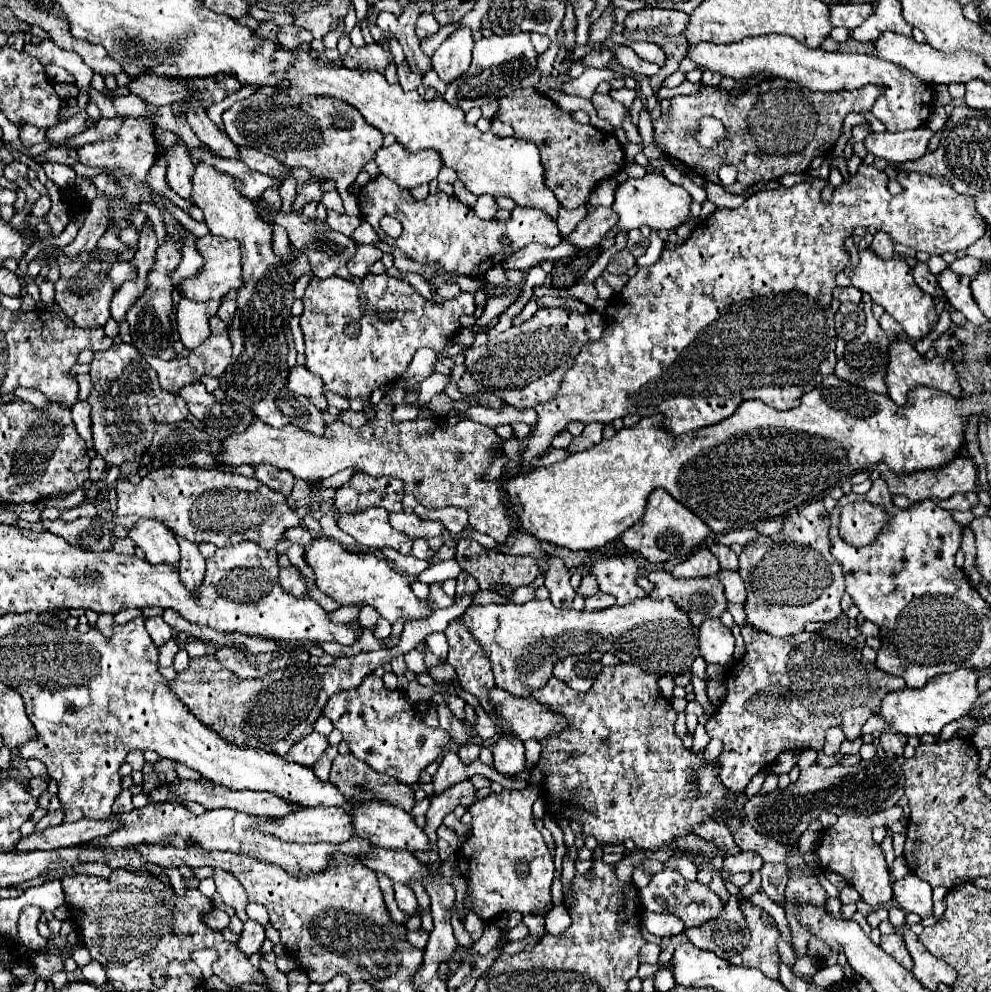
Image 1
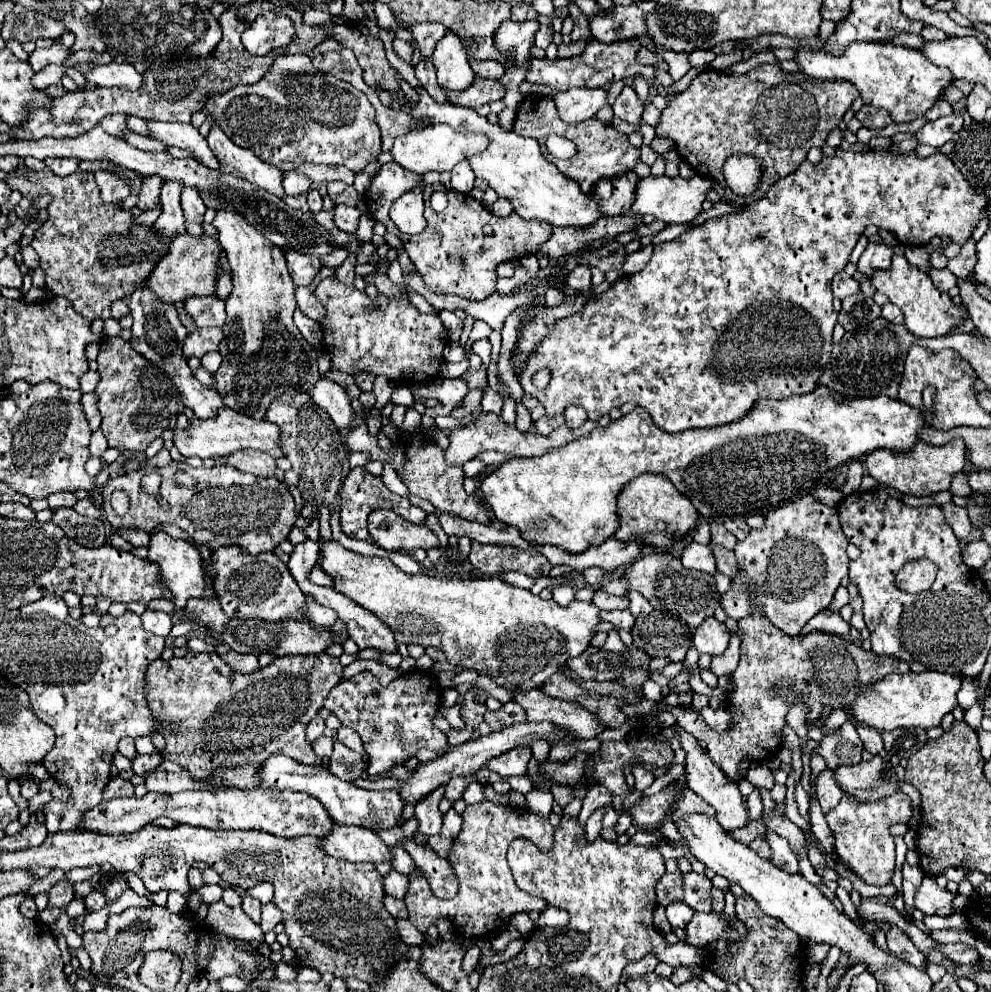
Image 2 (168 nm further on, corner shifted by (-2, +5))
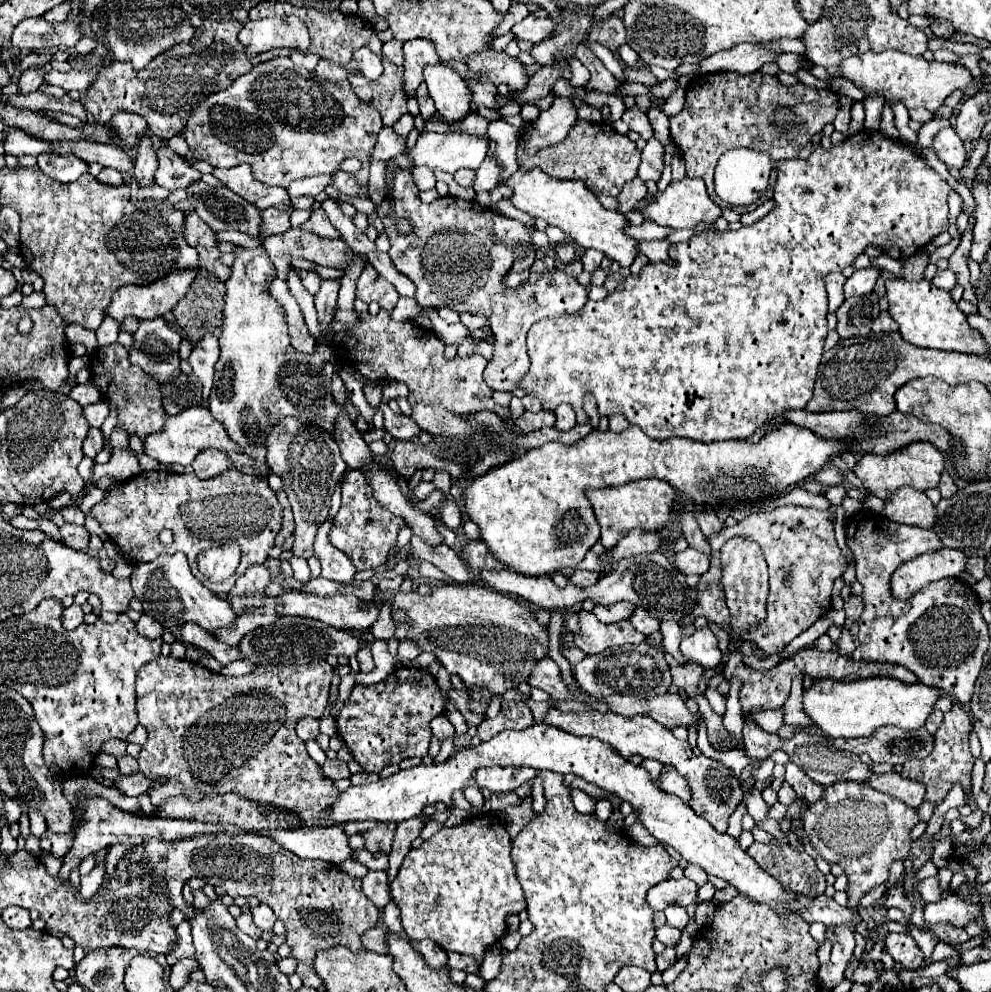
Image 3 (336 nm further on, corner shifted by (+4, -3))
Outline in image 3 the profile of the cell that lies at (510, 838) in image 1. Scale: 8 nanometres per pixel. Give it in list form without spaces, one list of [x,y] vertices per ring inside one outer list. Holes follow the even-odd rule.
[[[491,813],[467,819],[457,827],[443,827],[431,839],[423,841],[419,849],[411,849],[399,869],[397,879],[391,883],[393,901],[401,909],[405,935],[415,941],[431,939],[443,951],[465,953],[481,963],[487,947],[505,935],[507,915],[521,913],[525,909],[523,890],[517,880],[510,852],[511,837],[501,827],[501,821]]]

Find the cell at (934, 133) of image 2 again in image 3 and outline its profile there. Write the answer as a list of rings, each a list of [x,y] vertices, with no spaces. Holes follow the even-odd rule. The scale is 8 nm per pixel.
[[[953,127],[943,129],[935,141],[933,141],[933,149],[939,155],[939,159],[943,163],[947,163],[947,167],[955,167],[961,169],[967,165],[967,153],[963,147],[963,141],[959,139],[959,135],[955,133]]]

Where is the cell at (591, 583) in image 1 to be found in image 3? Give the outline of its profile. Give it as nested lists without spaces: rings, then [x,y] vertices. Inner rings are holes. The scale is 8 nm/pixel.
[[[575,569],[573,575],[569,577],[569,581],[577,587],[591,587],[599,581],[599,573],[595,571],[581,571],[581,569]]]

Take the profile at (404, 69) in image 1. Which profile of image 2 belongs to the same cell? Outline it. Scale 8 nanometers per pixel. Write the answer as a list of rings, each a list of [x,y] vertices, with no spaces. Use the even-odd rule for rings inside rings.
[[[393,39],[393,49],[395,49],[395,53],[403,59],[403,61],[407,61],[407,63],[411,63],[411,57],[413,57],[413,49],[411,49],[411,45],[409,43],[405,43],[405,41],[401,41],[401,39]]]

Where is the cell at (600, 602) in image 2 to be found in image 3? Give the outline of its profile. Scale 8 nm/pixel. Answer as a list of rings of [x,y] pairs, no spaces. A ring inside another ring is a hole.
[[[621,601],[621,603],[615,603],[615,605],[597,605],[593,609],[595,617],[601,623],[607,623],[607,625],[623,621],[623,619],[629,619],[629,615],[633,615],[633,611],[635,611],[635,607],[629,601]]]

